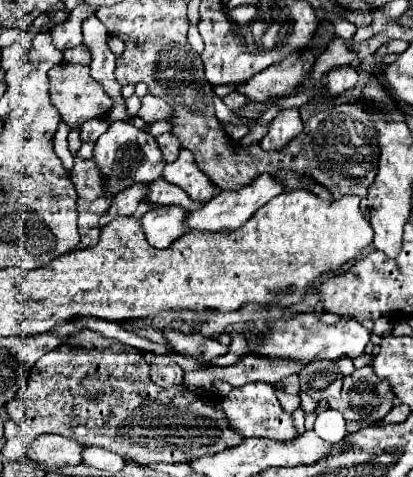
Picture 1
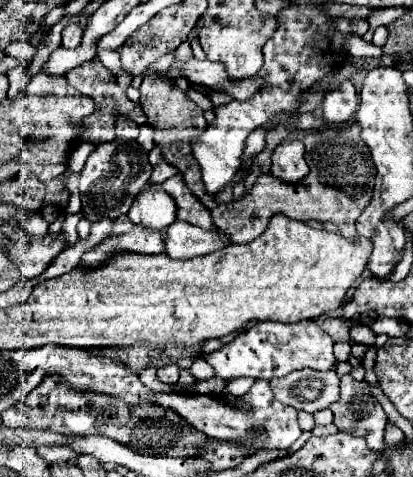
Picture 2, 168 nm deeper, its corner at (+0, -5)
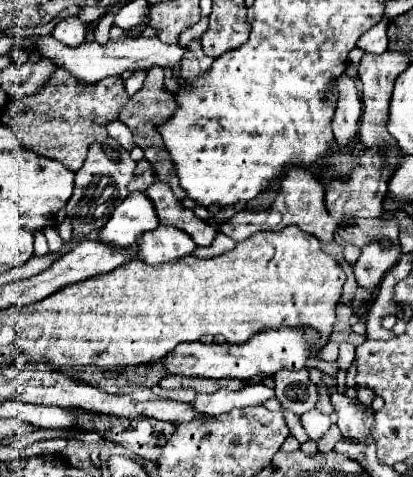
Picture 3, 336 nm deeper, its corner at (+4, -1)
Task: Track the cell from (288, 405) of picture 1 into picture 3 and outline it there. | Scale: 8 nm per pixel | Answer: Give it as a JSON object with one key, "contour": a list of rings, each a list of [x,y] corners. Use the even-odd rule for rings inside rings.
{"contour":[[[311,410],[311,412],[307,412],[307,414],[301,416],[301,424],[307,430],[307,434],[309,434],[311,440],[319,440],[329,430],[331,420],[329,420],[329,416],[321,414],[319,410],[315,410],[315,412]]]}

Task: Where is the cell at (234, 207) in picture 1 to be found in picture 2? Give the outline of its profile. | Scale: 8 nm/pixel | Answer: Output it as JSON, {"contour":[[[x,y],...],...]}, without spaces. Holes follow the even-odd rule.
{"contour":[[[175,220],[167,228],[165,252],[171,258],[187,260],[193,256],[203,256],[215,250],[221,250],[231,244],[231,236],[227,232],[219,232],[219,228],[197,228],[195,224],[187,224],[185,220]]]}

